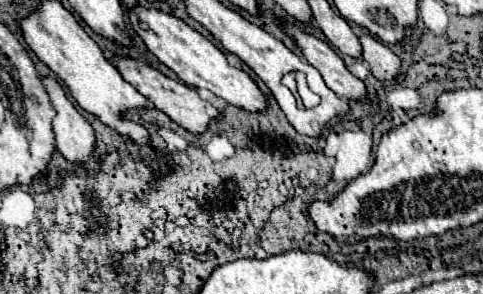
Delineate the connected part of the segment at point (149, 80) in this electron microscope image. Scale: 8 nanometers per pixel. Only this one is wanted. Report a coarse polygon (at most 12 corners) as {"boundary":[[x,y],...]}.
{"boundary":[[116,57],[116,69],[156,109],[202,133],[216,107],[146,61]]}

